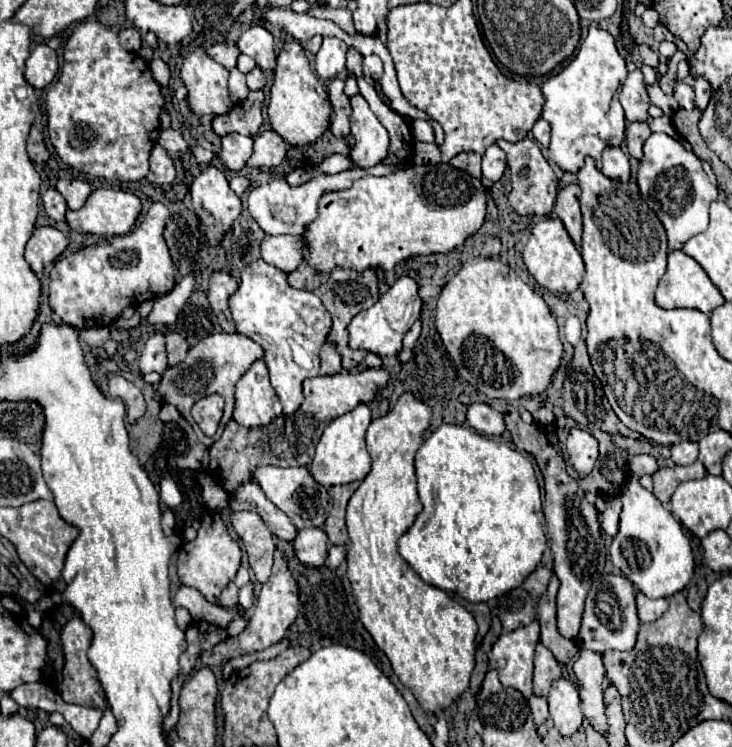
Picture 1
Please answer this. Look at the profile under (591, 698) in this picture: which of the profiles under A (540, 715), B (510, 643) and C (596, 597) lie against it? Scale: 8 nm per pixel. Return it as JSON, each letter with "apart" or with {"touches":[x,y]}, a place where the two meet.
{"A":"apart","B":"apart","C":{"touches":[592,649]}}

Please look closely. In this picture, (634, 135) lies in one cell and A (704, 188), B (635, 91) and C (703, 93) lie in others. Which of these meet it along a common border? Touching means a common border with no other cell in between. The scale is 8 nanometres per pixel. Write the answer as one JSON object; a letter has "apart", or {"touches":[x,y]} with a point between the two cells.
{"A":{"touches":[643,146]},"B":{"touches":[638,121]},"C":"apart"}

